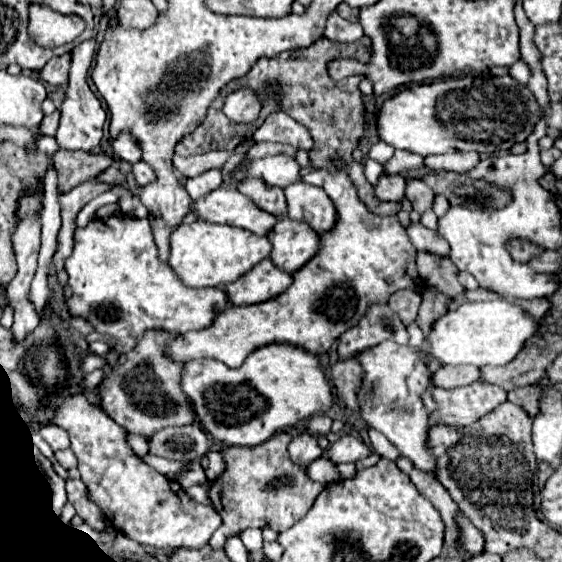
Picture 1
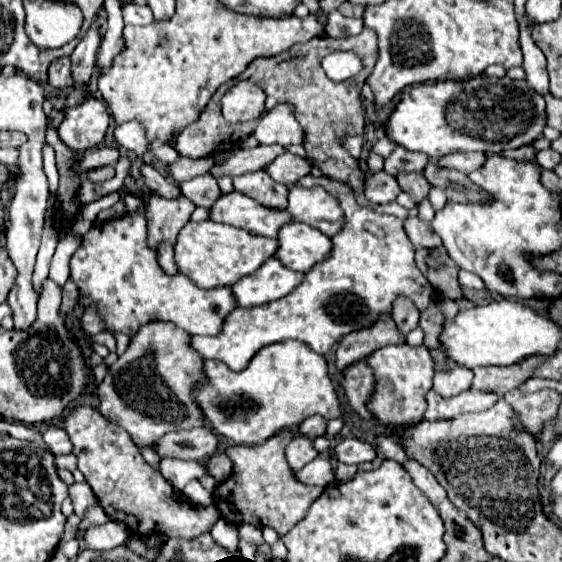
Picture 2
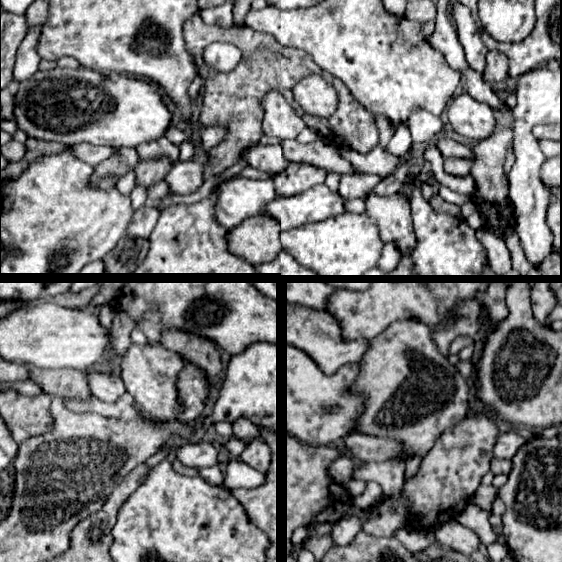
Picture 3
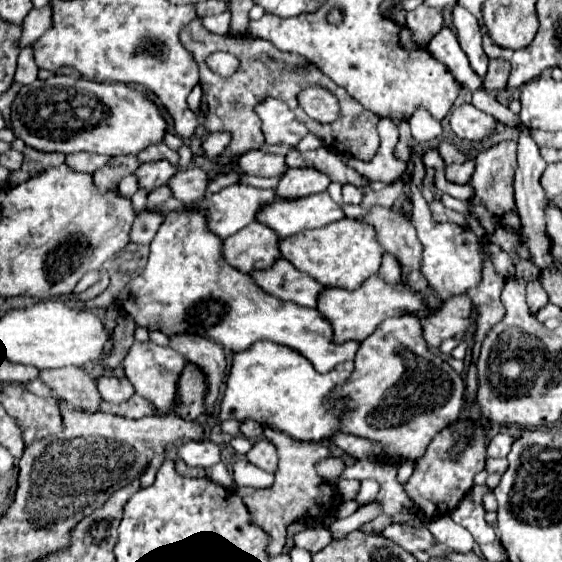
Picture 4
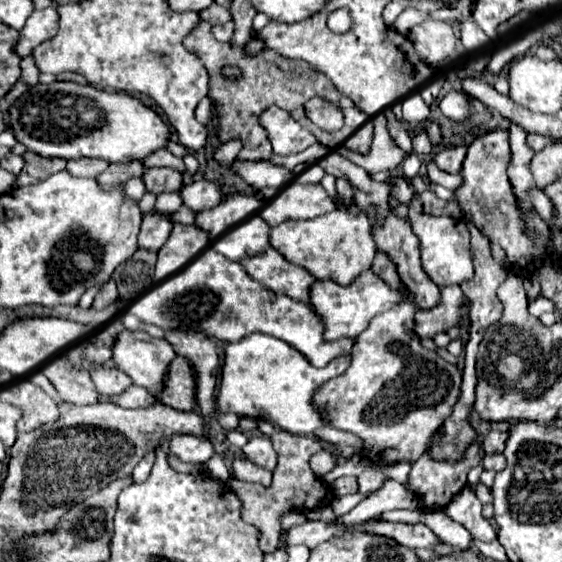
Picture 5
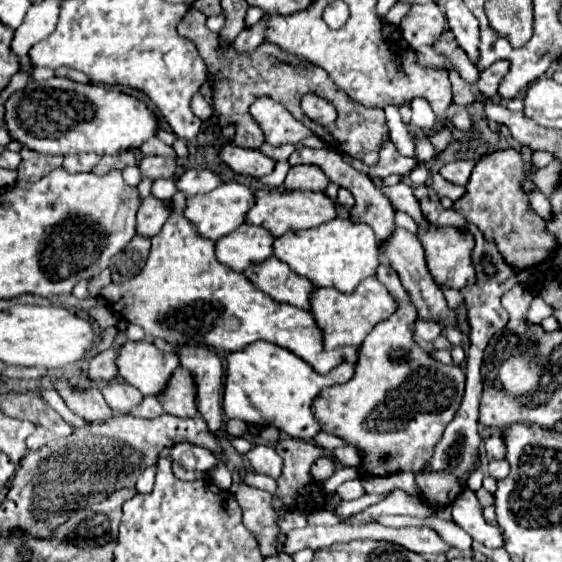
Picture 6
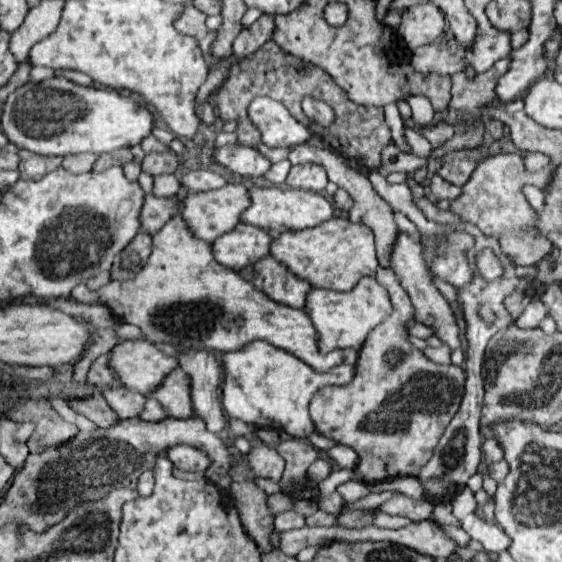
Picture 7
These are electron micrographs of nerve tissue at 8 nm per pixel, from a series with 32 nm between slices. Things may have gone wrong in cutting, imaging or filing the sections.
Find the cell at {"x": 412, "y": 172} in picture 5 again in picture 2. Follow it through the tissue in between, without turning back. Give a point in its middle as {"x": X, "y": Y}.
{"x": 116, "y": 272}

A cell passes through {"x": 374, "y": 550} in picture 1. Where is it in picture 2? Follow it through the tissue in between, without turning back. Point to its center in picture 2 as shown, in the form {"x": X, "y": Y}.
{"x": 377, "y": 531}

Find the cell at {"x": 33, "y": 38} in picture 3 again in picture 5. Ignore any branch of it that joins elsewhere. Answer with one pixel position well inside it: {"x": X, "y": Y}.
{"x": 29, "y": 74}

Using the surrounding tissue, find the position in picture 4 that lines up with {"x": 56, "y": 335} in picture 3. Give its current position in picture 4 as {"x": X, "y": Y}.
{"x": 61, "y": 333}

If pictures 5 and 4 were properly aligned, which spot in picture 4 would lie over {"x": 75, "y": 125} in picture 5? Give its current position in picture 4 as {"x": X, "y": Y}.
{"x": 72, "y": 121}

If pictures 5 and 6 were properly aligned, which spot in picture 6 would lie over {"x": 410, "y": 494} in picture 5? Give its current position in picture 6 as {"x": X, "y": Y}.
{"x": 413, "y": 499}

